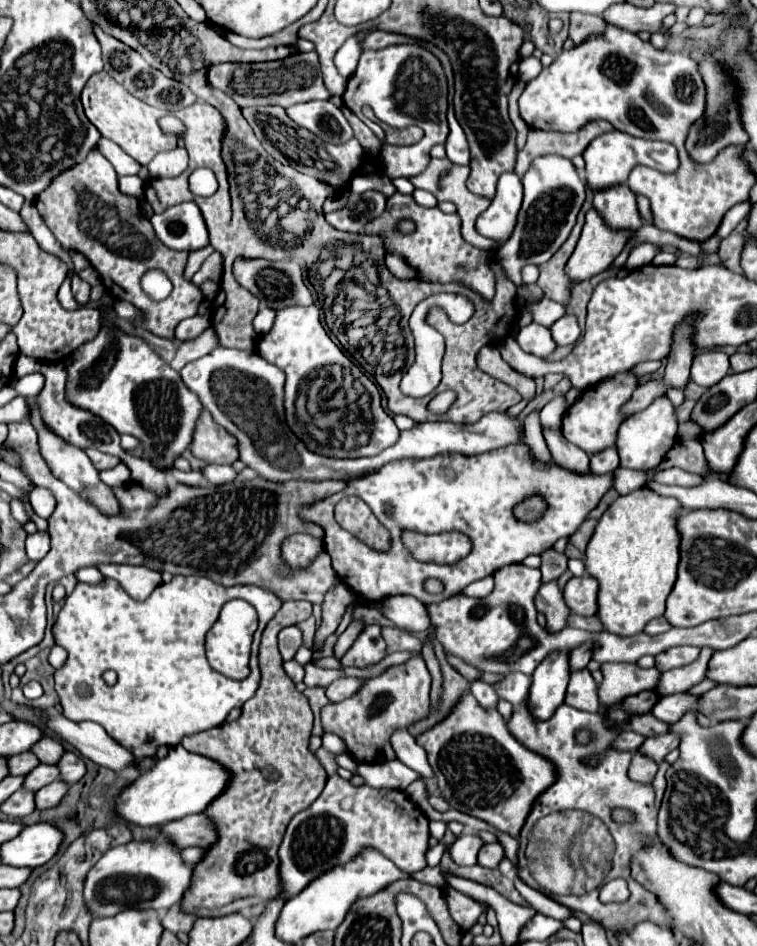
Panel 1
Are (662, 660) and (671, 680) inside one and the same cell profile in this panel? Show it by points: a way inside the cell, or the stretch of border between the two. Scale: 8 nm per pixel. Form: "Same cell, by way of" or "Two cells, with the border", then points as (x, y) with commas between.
Two cells, with the border (662, 673), (666, 672), (667, 670), (672, 670), (673, 668), (680, 668), (681, 666), (692, 664), (699, 657), (700, 649)

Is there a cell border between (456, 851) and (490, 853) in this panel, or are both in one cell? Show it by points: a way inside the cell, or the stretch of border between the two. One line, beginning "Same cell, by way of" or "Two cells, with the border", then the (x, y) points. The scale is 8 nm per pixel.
Two cells, with the border (478, 865), (479, 852), (486, 843)

